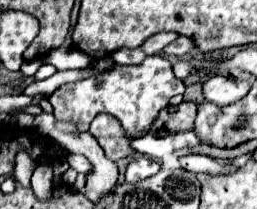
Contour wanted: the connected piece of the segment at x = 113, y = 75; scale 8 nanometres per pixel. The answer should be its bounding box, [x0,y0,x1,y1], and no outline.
[49,54,183,138]

